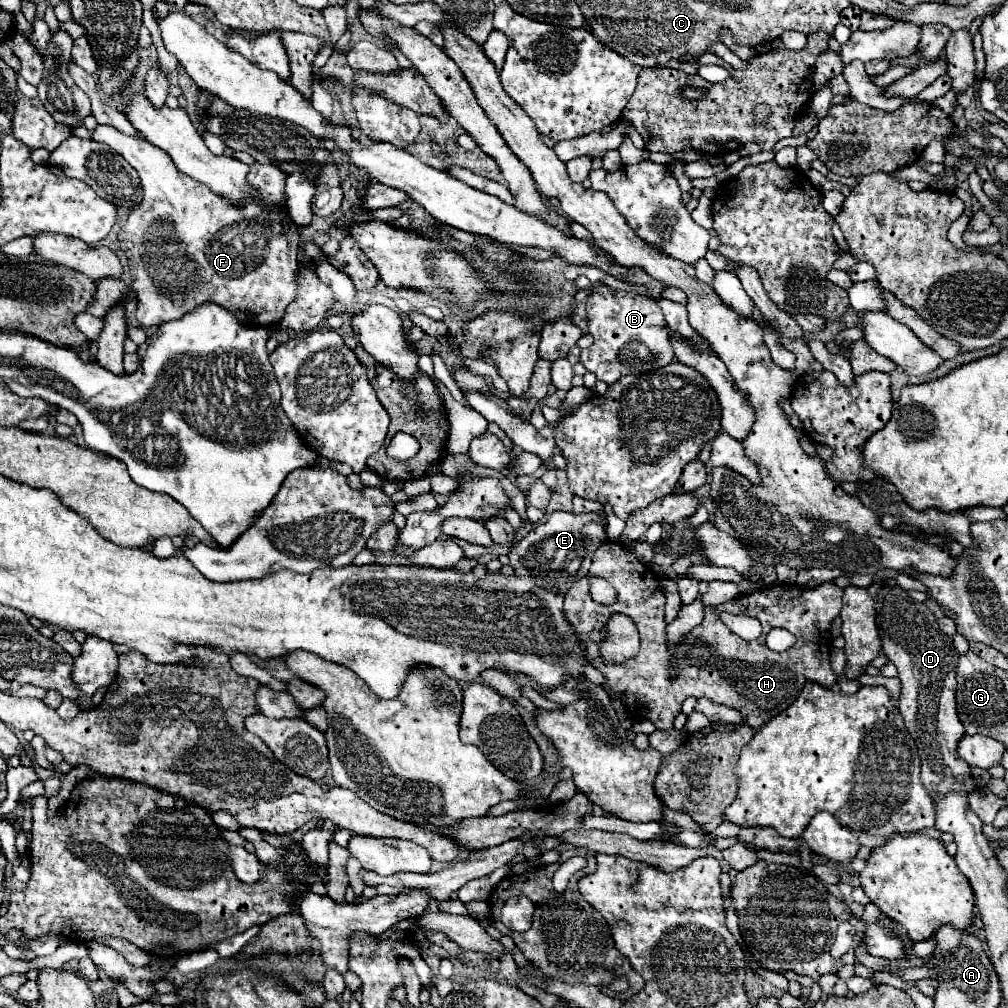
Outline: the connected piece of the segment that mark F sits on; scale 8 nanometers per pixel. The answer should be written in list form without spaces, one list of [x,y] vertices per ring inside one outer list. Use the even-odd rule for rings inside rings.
[[[97,126],[93,130],[93,140],[109,144],[119,152],[137,172],[143,184],[143,202],[139,208],[131,210],[127,222],[119,230],[119,246],[129,260],[133,272],[133,288],[137,290],[137,320],[143,328],[161,326],[163,322],[177,320],[191,312],[195,306],[213,300],[233,312],[239,320],[253,326],[277,324],[287,304],[297,292],[297,250],[299,232],[283,232],[279,228],[279,216],[271,216],[259,200],[247,204],[231,204],[223,196],[213,194],[205,184],[199,184],[191,176],[179,172],[169,156],[151,146],[145,138],[127,136],[113,126]],[[161,224],[171,224],[171,234],[161,234]]]

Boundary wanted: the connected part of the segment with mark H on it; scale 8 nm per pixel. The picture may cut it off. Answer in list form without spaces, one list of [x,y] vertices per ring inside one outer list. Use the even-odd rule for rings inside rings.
[[[605,542],[603,546],[597,548],[589,574],[587,578],[577,580],[575,584],[571,584],[571,588],[565,594],[565,616],[567,620],[573,624],[575,632],[579,634],[579,638],[585,642],[589,658],[593,662],[593,666],[603,672],[603,676],[607,678],[609,688],[613,690],[615,698],[621,700],[629,714],[635,720],[649,720],[653,722],[659,730],[669,730],[673,728],[673,718],[681,712],[681,704],[685,702],[685,698],[695,696],[695,698],[709,698],[717,704],[725,704],[729,708],[735,708],[741,712],[743,720],[759,730],[767,720],[771,720],[773,716],[781,714],[783,710],[787,710],[795,698],[799,696],[799,692],[803,690],[805,682],[815,682],[823,688],[831,688],[835,684],[835,674],[831,670],[829,664],[829,654],[831,654],[831,622],[839,616],[841,612],[841,596],[843,590],[839,586],[835,586],[833,582],[825,582],[819,584],[815,588],[799,588],[799,586],[789,586],[789,584],[777,584],[775,588],[765,588],[763,594],[751,594],[751,596],[743,596],[737,600],[731,600],[727,604],[715,606],[715,608],[705,608],[705,618],[699,626],[695,626],[685,638],[683,638],[683,646],[677,648],[675,652],[675,664],[677,664],[677,680],[669,680],[667,672],[669,672],[669,664],[671,664],[671,656],[667,650],[667,634],[665,634],[665,620],[663,620],[663,610],[665,610],[665,596],[659,590],[659,580],[653,574],[651,568],[647,568],[627,546],[615,544],[615,542]],[[597,576],[603,578],[607,582],[613,584],[613,588],[617,590],[617,602],[611,606],[601,606],[597,602],[591,600],[589,596],[589,578]],[[721,612],[731,612],[731,614],[745,614],[745,616],[753,616],[763,624],[763,634],[753,640],[753,642],[745,642],[743,638],[739,638],[737,634],[733,634],[719,618]],[[613,614],[625,614],[629,616],[635,624],[641,624],[641,652],[633,656],[633,670],[621,670],[621,664],[613,664],[613,662],[605,662],[605,660],[597,660],[595,656],[599,656],[599,642],[603,638],[605,632],[605,624],[609,622],[609,618]],[[771,628],[785,628],[789,630],[793,636],[797,636],[797,644],[787,650],[787,652],[771,652],[765,644],[765,636]]]

